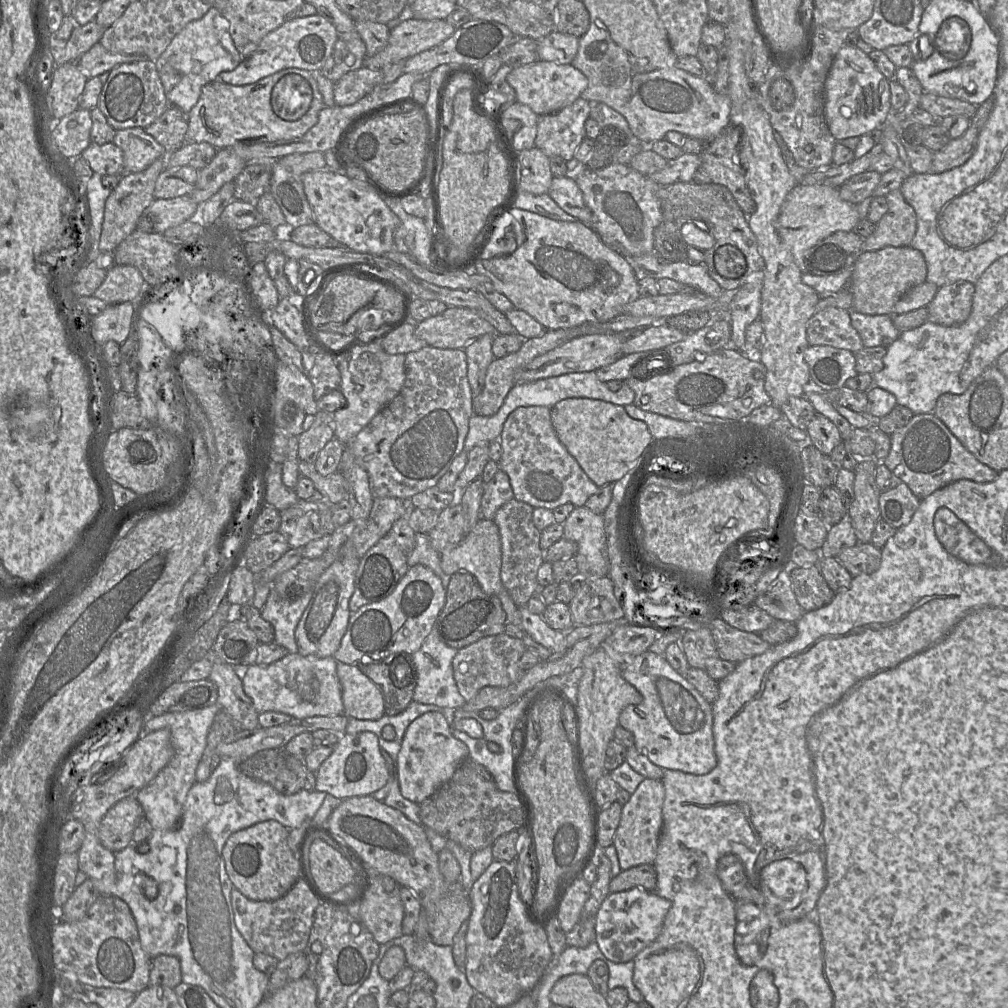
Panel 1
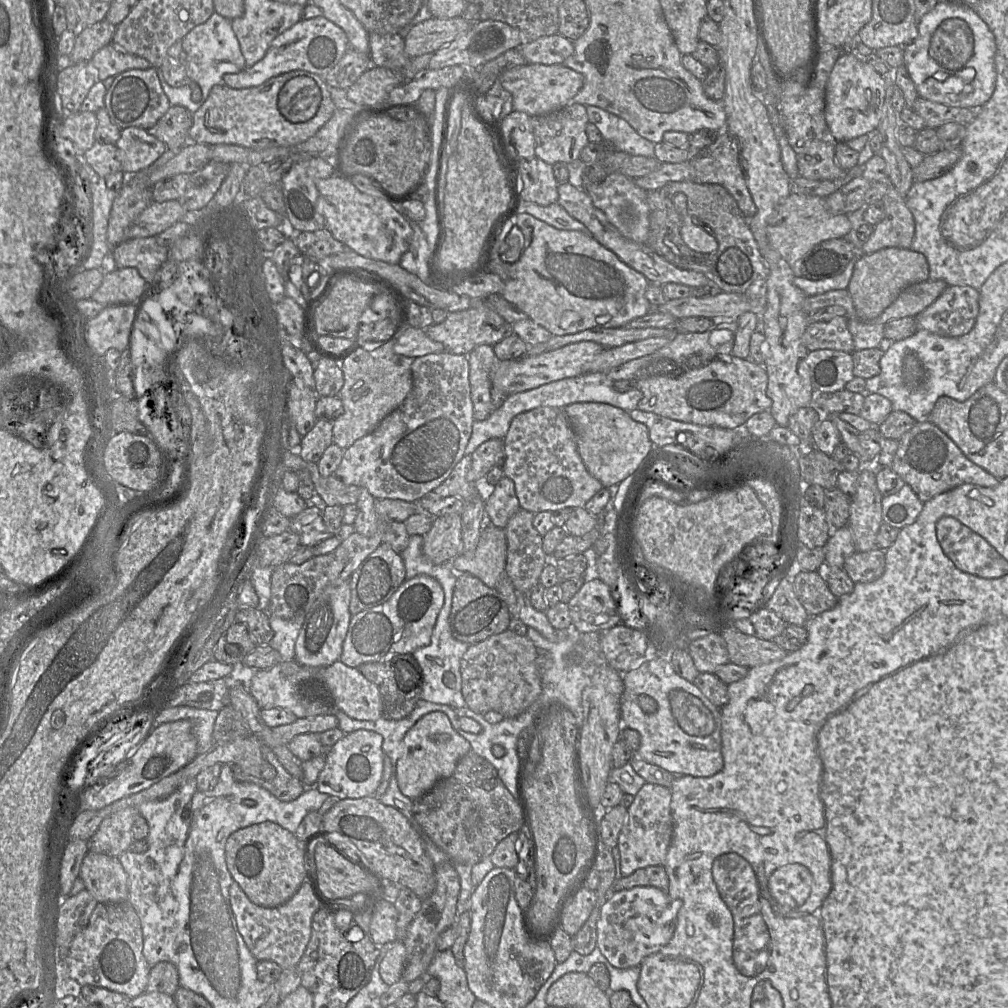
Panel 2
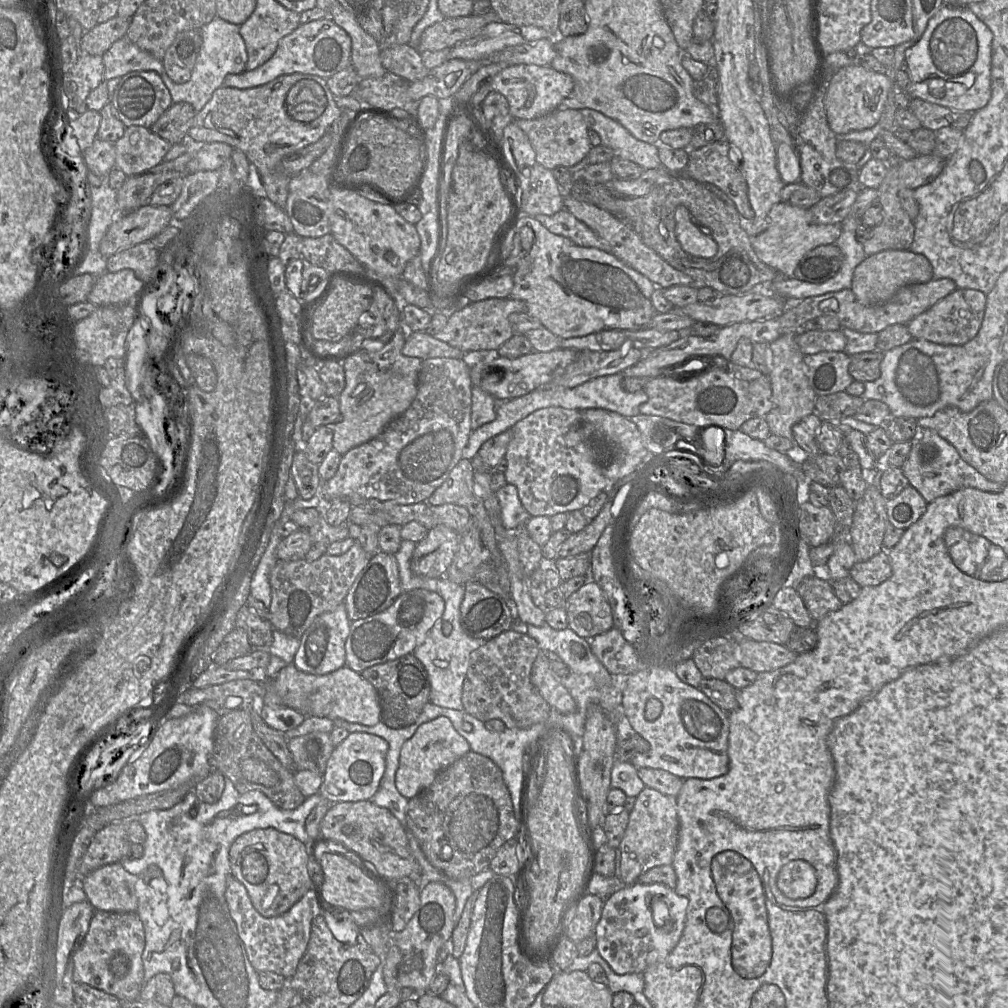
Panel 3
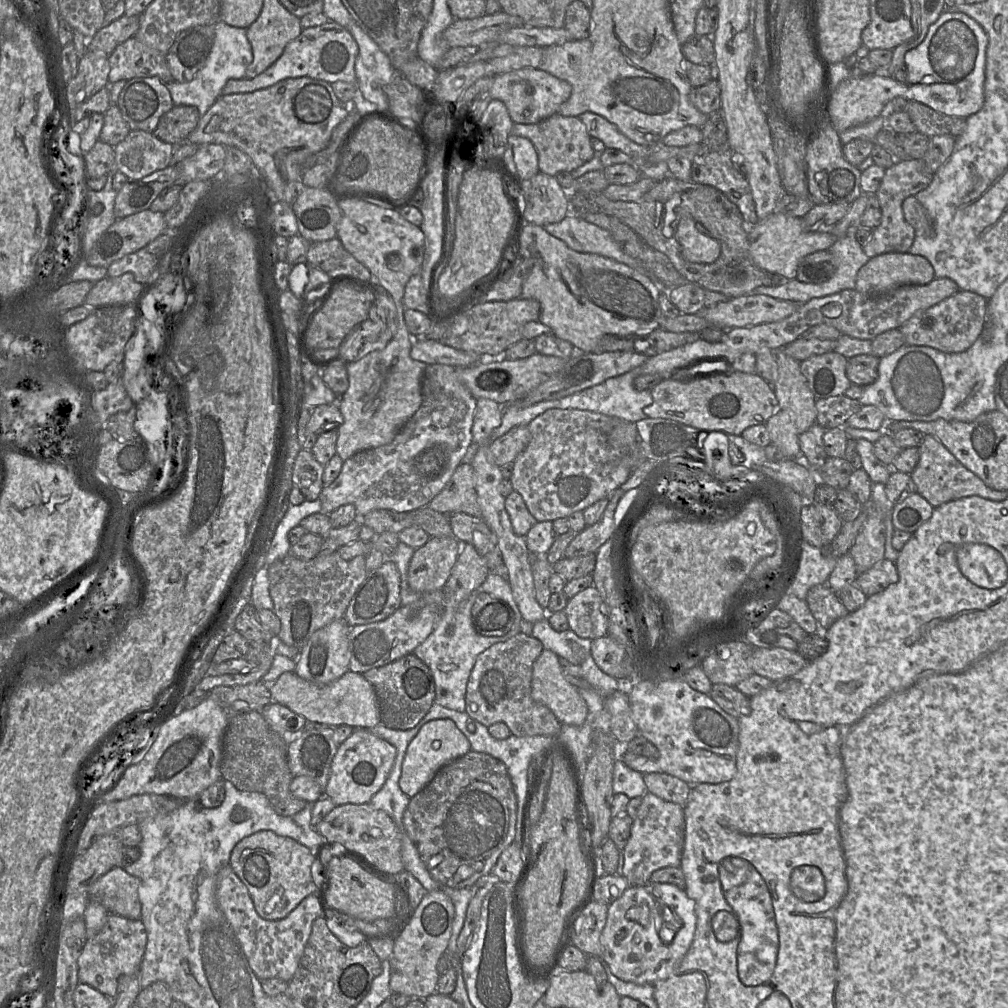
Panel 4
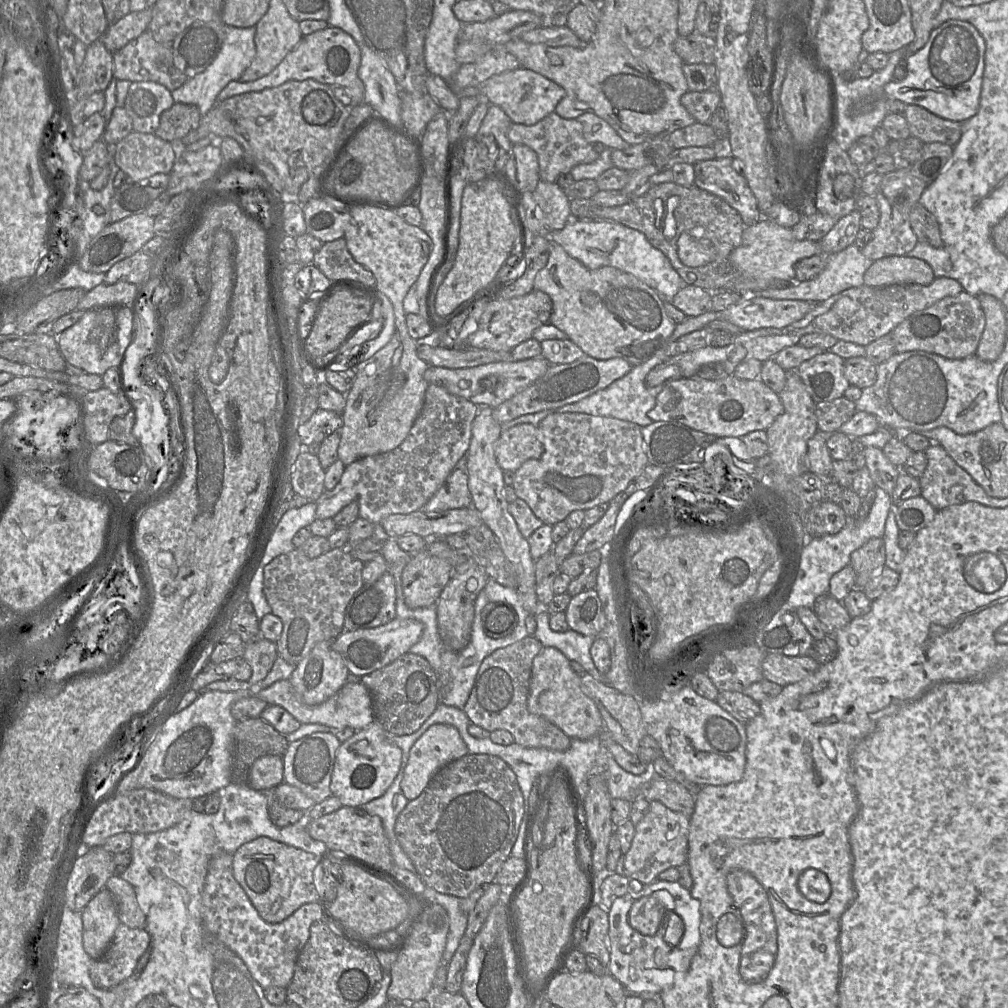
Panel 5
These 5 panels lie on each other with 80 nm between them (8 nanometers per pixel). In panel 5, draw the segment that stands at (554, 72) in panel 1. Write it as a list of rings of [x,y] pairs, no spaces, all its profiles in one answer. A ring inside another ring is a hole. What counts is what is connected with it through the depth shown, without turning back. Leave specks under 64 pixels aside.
[[[523,67],[491,76],[480,86],[480,92],[489,104],[499,106],[512,123],[524,125],[533,125],[554,112],[566,94],[557,83]]]

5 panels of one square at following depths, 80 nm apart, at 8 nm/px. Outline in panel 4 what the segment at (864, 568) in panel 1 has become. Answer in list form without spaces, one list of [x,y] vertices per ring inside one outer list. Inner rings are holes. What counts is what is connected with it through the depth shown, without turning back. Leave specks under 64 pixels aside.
[[[883,559],[868,571],[858,574],[855,584],[862,590],[866,597],[875,595],[898,580],[895,563]]]

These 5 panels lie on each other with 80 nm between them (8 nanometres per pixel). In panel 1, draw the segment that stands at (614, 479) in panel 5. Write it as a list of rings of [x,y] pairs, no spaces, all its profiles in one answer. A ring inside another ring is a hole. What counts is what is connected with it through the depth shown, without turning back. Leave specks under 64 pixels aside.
[[[548,407],[516,408],[504,423],[500,443],[503,453],[498,465],[509,477],[514,498],[533,508],[553,510],[565,503],[572,503],[575,507],[584,506],[587,499],[599,488],[559,441]]]

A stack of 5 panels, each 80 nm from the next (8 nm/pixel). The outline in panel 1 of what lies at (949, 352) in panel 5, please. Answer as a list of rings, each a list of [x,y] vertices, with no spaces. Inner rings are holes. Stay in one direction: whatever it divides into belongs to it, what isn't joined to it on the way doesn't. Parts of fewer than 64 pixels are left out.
[[[959,281],[939,287],[934,299],[927,306],[928,321],[942,326],[957,326],[970,316],[975,285]]]

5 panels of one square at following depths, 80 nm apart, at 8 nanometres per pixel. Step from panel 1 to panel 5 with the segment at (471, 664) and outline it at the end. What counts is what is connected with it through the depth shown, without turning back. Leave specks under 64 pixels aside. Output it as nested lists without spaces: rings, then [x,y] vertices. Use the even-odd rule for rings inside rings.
[[[527,636],[492,652],[479,667],[463,711],[471,723],[488,732],[501,729],[509,731],[515,742],[523,747],[566,751],[571,738],[547,719],[531,713],[527,707],[532,662],[542,648],[535,637]]]

